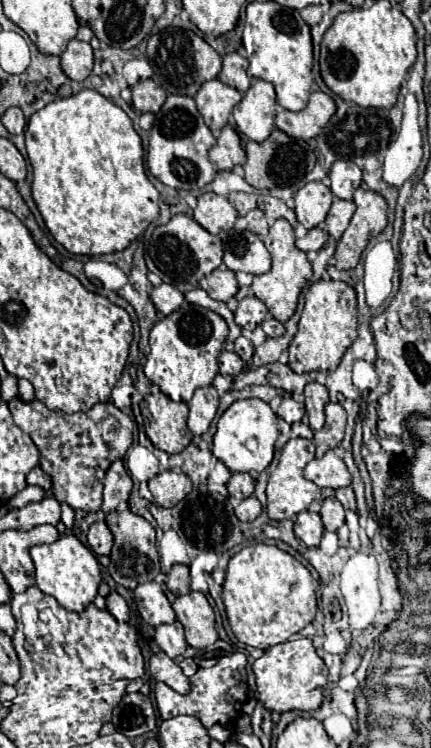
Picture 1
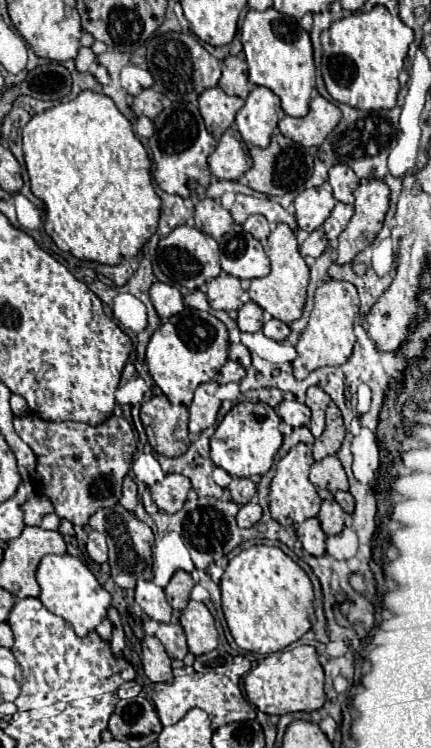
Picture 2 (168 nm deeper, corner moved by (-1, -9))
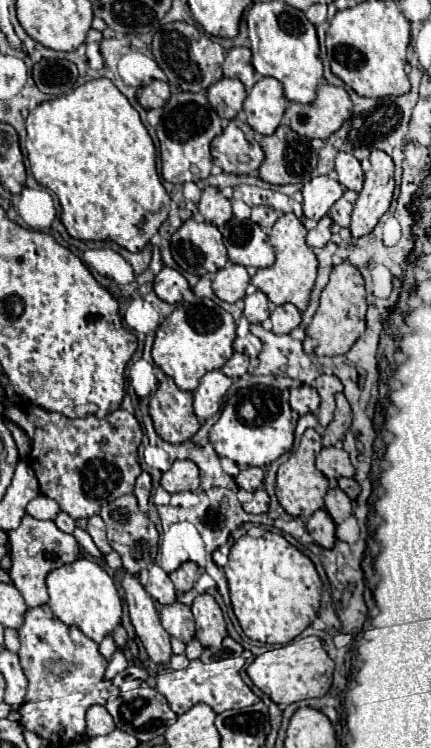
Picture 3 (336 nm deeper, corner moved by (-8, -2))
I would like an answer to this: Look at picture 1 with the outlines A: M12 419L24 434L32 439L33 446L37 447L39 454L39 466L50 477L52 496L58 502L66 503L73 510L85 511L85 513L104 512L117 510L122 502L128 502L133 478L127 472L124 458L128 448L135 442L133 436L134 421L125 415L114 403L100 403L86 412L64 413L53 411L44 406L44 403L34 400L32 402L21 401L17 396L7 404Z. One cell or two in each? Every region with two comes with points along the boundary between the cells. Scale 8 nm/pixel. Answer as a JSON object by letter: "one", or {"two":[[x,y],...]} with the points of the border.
{"A":{"two":[[123,460],[118,458],[104,475],[101,511]]}}

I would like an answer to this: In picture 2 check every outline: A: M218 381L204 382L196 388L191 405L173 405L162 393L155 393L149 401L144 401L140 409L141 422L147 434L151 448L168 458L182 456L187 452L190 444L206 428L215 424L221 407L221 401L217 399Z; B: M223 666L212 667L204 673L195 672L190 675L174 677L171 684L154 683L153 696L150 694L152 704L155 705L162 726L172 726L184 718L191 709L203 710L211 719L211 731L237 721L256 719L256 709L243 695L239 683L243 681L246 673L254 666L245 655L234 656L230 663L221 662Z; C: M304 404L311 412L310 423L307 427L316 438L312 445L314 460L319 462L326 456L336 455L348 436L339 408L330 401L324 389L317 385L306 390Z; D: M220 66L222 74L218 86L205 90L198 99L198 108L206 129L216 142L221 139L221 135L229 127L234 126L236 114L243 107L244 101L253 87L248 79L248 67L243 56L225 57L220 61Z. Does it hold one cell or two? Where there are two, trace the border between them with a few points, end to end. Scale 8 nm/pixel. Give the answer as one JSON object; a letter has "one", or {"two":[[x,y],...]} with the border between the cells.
{"A":{"two":[[188,407],[187,429],[193,439]]},"B":"one","C":{"two":[[331,402],[325,410],[325,425],[316,439]]},"D":{"two":[[218,87],[229,95],[238,95],[244,100]]}}

